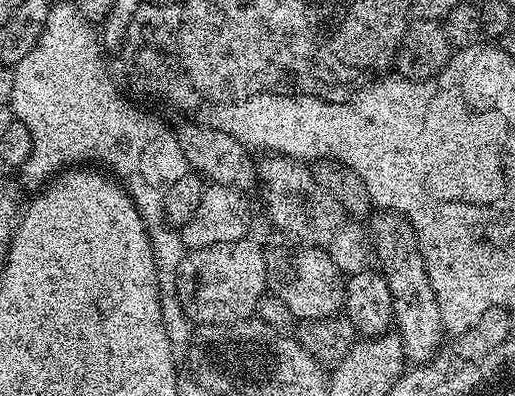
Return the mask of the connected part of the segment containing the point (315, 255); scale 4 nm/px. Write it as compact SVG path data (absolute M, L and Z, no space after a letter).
M278 231L265 241L263 254L267 268L267 287L270 296L282 299L297 319L321 319L336 316L342 310L347 282L345 275L316 245L300 243Z

